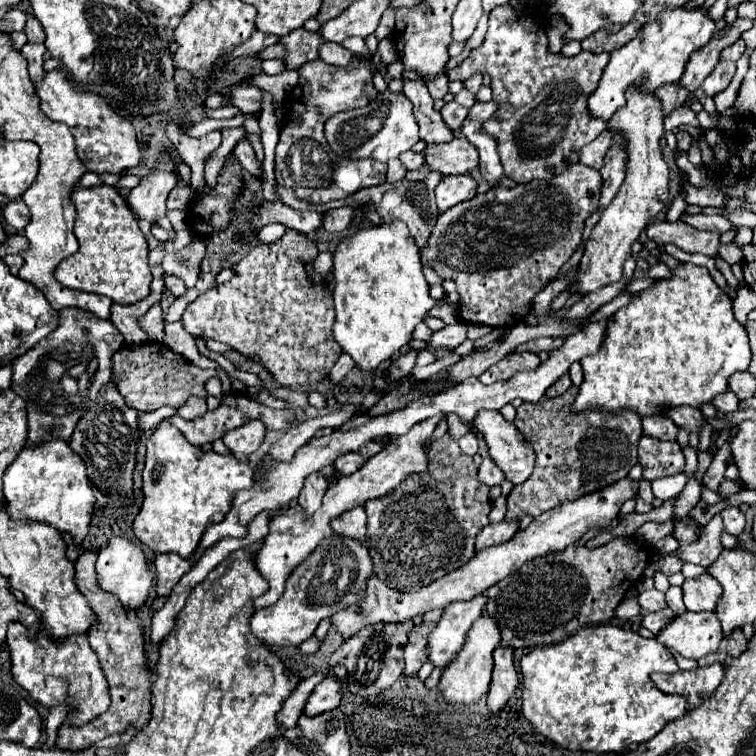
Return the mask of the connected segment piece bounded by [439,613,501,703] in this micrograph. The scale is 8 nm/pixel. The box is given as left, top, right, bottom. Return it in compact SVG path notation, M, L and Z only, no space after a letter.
M483 613L471 625L461 651L443 669L443 675L441 675L441 681L439 681L439 689L443 691L447 701L451 701L451 703L473 703L473 701L477 701L477 699L481 699L483 695L489 693L491 671L493 671L493 657L491 657L491 653L499 645L499 641L501 641L499 625L493 619L489 619L487 613Z

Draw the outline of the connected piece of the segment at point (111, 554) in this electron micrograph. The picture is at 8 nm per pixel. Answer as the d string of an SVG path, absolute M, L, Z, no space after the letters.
M113 537L109 543L107 543L107 549L99 553L99 559L97 559L97 583L103 591L115 595L121 605L127 609L127 611L137 611L145 605L147 601L147 595L151 591L151 585L153 585L153 571L147 569L147 559L143 555L143 551L133 545L129 539L125 537Z

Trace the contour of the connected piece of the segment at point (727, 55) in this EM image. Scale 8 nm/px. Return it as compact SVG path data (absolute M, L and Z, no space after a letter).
M737 39L737 43L733 43L731 47L727 47L721 53L721 59L725 59L725 61L737 61L743 53L745 53L745 41L743 39Z

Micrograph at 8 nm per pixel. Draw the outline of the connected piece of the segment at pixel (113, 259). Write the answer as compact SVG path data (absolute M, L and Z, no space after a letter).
M109 185L77 189L71 199L77 207L75 237L79 239L79 251L59 263L55 279L69 289L105 295L113 303L123 305L133 305L147 297L153 279L149 271L149 245L125 199Z

